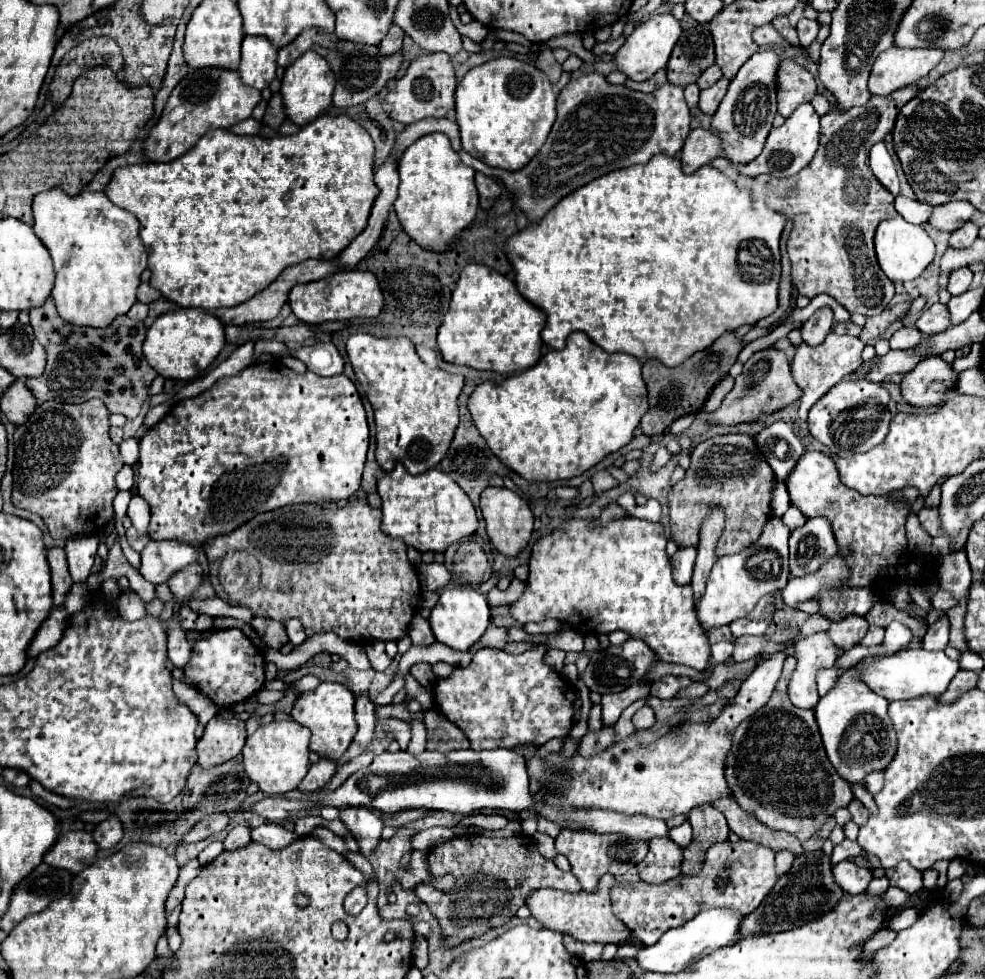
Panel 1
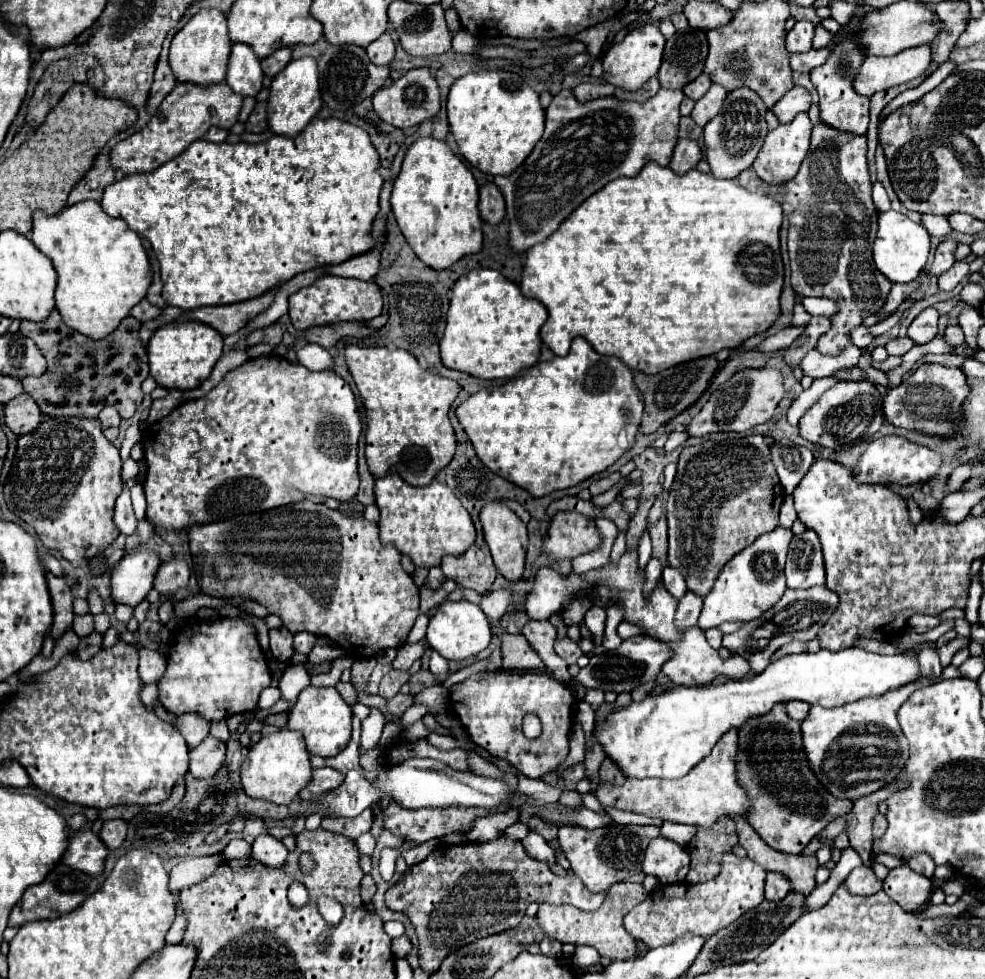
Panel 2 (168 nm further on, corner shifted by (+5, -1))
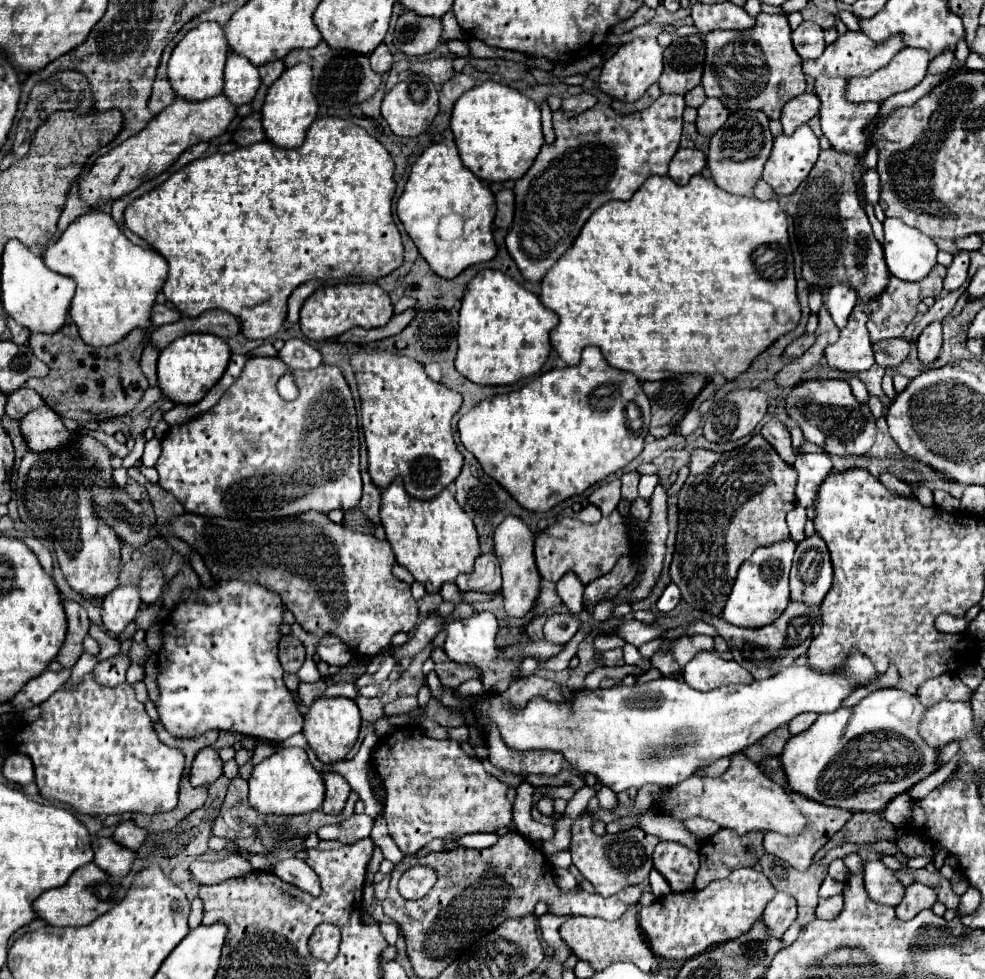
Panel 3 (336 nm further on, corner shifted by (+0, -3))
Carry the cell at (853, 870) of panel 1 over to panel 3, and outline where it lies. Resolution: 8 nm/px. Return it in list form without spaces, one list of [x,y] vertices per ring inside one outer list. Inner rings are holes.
[[[881,860],[865,864],[863,880],[869,898],[875,902],[897,906],[905,896],[905,886],[899,882],[895,872],[889,870]]]

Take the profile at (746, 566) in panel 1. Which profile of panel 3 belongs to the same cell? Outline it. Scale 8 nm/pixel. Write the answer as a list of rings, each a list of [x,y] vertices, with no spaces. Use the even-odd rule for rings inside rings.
[[[791,538],[767,548],[757,548],[753,556],[739,568],[739,576],[721,616],[727,622],[745,628],[761,628],[765,624],[773,624],[773,620],[777,620],[777,616],[781,616],[781,612],[789,604],[789,568],[793,552],[795,542]]]

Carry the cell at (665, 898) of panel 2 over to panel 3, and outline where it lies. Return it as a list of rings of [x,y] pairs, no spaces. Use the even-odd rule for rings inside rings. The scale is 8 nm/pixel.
[[[739,868],[733,870],[731,876],[723,880],[715,880],[705,890],[687,890],[687,892],[671,892],[663,898],[657,898],[651,906],[639,910],[639,926],[643,934],[649,940],[651,952],[665,960],[689,960],[693,956],[699,956],[711,946],[735,940],[737,936],[749,932],[749,928],[763,916],[765,906],[773,900],[775,888],[771,886],[769,878],[763,872],[757,872],[753,868]]]

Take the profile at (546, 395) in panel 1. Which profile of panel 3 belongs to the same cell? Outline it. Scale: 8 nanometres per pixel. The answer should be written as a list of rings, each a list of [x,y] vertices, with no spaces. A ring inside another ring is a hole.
[[[589,346],[583,350],[583,356],[581,356],[581,362],[577,366],[565,366],[565,368],[553,368],[541,376],[537,376],[533,382],[529,382],[527,386],[523,386],[521,390],[517,392],[511,392],[511,394],[499,394],[499,396],[493,396],[491,402],[485,400],[481,404],[477,404],[469,414],[461,416],[459,420],[459,434],[461,434],[461,442],[463,446],[479,460],[481,468],[485,470],[487,476],[491,476],[493,480],[497,480],[525,510],[531,510],[531,512],[547,512],[551,510],[553,506],[557,506],[559,502],[571,498],[571,496],[577,496],[581,492],[585,492],[589,486],[595,486],[597,482],[605,480],[607,476],[611,476],[613,472],[625,468],[633,458],[637,458],[643,450],[643,440],[649,432],[649,398],[643,394],[641,390],[641,382],[637,380],[637,376],[633,376],[631,372],[621,372],[613,366],[609,366],[601,354],[599,348],[595,346]]]

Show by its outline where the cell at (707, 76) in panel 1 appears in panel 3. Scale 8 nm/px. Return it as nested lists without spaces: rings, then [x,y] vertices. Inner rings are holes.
[[[695,86],[691,92],[687,92],[685,94],[685,104],[687,106],[691,106],[691,108],[699,108],[703,102],[705,102],[705,92],[703,92],[703,88],[701,86]]]

